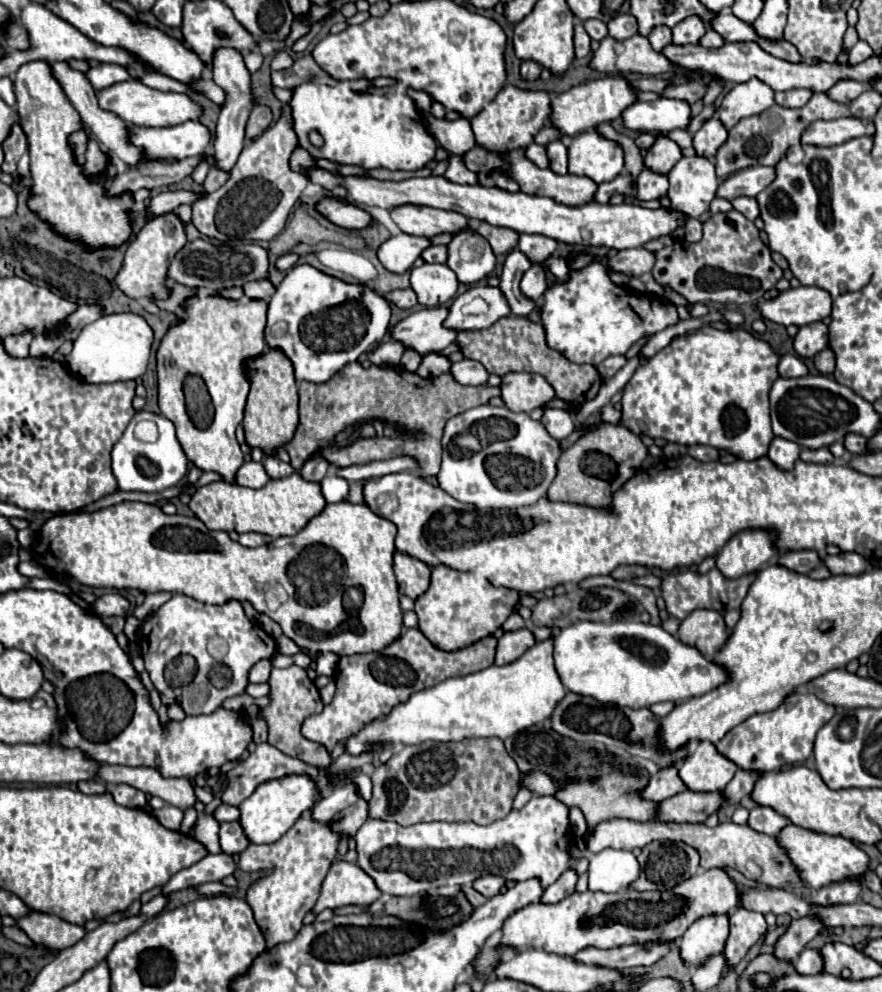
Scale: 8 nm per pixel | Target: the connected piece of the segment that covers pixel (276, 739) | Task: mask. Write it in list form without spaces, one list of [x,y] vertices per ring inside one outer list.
[[[272,668],[272,674],[270,674],[270,696],[272,696],[272,702],[270,706],[262,708],[260,710],[260,716],[268,722],[268,742],[272,746],[276,746],[280,752],[292,756],[292,758],[298,758],[310,766],[316,766],[316,768],[322,768],[328,772],[328,786],[326,790],[332,790],[336,786],[342,786],[342,784],[348,784],[352,782],[352,778],[348,776],[350,770],[346,772],[340,772],[340,774],[332,774],[328,768],[330,764],[334,762],[332,754],[326,750],[324,744],[318,744],[318,742],[310,742],[302,736],[300,728],[302,728],[302,720],[306,720],[306,716],[314,716],[318,712],[322,712],[322,706],[320,706],[320,700],[318,696],[302,696],[302,680],[286,680],[286,668],[280,670],[280,668]]]

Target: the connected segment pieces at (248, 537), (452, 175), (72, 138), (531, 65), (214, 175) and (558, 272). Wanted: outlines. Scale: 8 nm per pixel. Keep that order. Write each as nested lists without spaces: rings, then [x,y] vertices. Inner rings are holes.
[[[248,532],[248,534],[240,534],[240,540],[238,540],[242,546],[262,546],[262,544],[268,544],[270,538],[264,536],[264,534],[256,534],[256,532]]]
[[[449,153],[448,161],[448,168],[443,175],[446,179],[458,184],[476,184],[476,174],[470,172],[464,166],[462,158],[458,158],[455,154]]]
[[[80,128],[80,130],[76,130],[76,132],[72,132],[68,136],[68,146],[70,146],[70,150],[72,150],[74,160],[76,160],[78,166],[82,166],[86,162],[86,146],[88,146],[90,138],[92,138],[90,132],[84,130],[84,128]]]
[[[526,60],[520,66],[522,78],[528,78],[528,80],[536,80],[540,76],[540,72],[542,72],[542,66],[538,62],[534,62],[534,60]]]
[[[208,156],[208,162],[210,162],[210,170],[203,185],[206,192],[214,192],[214,190],[218,190],[218,188],[228,180],[228,174],[222,172],[222,170],[218,170],[218,168],[214,168],[212,156]]]
[[[548,256],[546,260],[544,260],[544,264],[546,264],[546,268],[558,278],[558,280],[568,280],[568,264],[566,264],[566,260],[564,258],[556,258],[556,256]]]

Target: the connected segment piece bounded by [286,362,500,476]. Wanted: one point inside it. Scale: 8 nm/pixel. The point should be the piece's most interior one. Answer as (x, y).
(332, 416)

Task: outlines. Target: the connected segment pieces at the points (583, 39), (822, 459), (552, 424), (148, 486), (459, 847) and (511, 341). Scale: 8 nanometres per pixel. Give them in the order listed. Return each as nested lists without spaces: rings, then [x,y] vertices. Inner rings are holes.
[[[578,18],[574,24],[574,46],[576,46],[576,58],[584,58],[590,54],[590,36]]]
[[[804,448],[800,458],[804,462],[814,462],[814,464],[832,464],[834,462],[834,456],[832,456],[832,452],[828,448],[818,448],[818,450]]]
[[[548,408],[544,412],[542,424],[546,426],[546,430],[550,432],[550,436],[554,436],[556,440],[564,440],[574,432],[574,422],[572,422],[572,414],[566,410],[558,410],[558,408]]]
[[[136,412],[136,416],[132,418],[132,422],[128,424],[128,428],[124,430],[122,438],[114,444],[114,450],[112,450],[112,472],[118,480],[118,486],[120,490],[138,490],[138,492],[162,492],[166,488],[172,488],[176,486],[186,474],[188,474],[188,464],[190,460],[186,460],[186,454],[182,452],[182,446],[178,444],[178,438],[176,438],[176,428],[170,420],[166,420],[162,414],[152,414],[152,412]],[[144,418],[150,418],[158,424],[158,430],[160,430],[160,436],[154,444],[148,444],[148,442],[140,442],[136,436],[134,436],[134,428],[140,420]]]
[[[532,796],[524,808],[512,810],[506,818],[488,826],[474,822],[402,826],[368,818],[354,838],[358,844],[356,864],[374,878],[382,892],[396,896],[414,896],[440,886],[464,886],[486,874],[516,882],[536,876],[546,888],[574,864],[568,854],[572,844],[568,806],[552,796]]]
[[[506,316],[496,324],[492,324],[490,328],[484,328],[478,332],[458,332],[456,342],[462,346],[462,352],[466,358],[482,362],[490,374],[498,374],[498,376],[504,376],[510,372],[542,374],[554,386],[558,398],[564,398],[576,406],[584,404],[586,400],[592,400],[602,386],[602,378],[594,366],[574,364],[566,360],[562,354],[550,350],[546,346],[542,324],[530,322],[524,316],[520,318]]]

